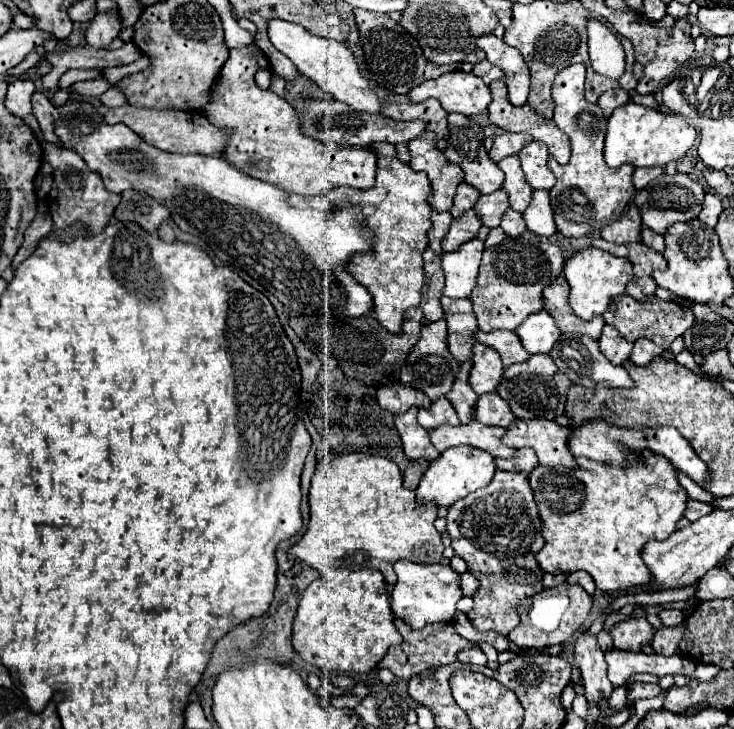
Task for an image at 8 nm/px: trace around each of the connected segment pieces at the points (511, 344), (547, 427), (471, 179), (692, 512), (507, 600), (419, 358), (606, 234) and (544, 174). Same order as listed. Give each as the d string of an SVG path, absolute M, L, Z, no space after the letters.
M494 330L494 332L488 332L488 334L486 332L476 332L476 340L482 342L482 344L492 346L500 354L504 366L524 362L530 356L528 352L524 352L524 346L520 344L520 338L512 330Z
M516 420L504 436L504 444L510 448L530 446L536 450L540 464L576 468L576 458L568 452L570 428L558 426L554 420Z
M448 114L448 122L450 122L450 136L448 136L448 148L444 154L450 162L454 162L462 168L464 182L478 188L482 194L490 194L490 192L500 190L502 182L504 182L504 172L500 172L500 168L488 158L488 152L484 148L482 126L476 120L466 118L462 114Z
M688 500L688 508L686 508L686 518L690 520L690 522L694 522L694 520L698 520L700 516L704 516L704 514L710 514L714 508L710 506L710 504L706 504L706 502L698 502L698 500Z
M496 470L488 486L448 508L446 522L456 556L468 562L470 572L480 582L468 618L478 630L496 630L508 636L520 622L518 602L544 588L542 570L536 564L536 552L544 546L544 538L540 536L540 516L528 476Z
M446 320L436 322L422 322L422 332L418 344L412 348L412 352L406 358L406 364L400 370L400 380L420 392L424 392L430 400L436 400L438 396L446 396L452 388L452 380L456 380L456 372L460 372L460 362L448 352L448 326Z
M630 204L628 212L622 214L620 220L608 224L602 228L602 238L614 244L626 244L626 242L640 242L640 228L642 228L642 220L640 220L640 210Z
M530 142L524 150L520 150L518 154L520 162L522 162L522 170L526 174L528 184L534 190L550 190L552 184L556 184L554 174L548 168L548 148L542 142Z

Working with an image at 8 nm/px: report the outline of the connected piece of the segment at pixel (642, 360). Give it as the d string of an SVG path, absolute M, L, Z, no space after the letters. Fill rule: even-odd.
M640 338L634 342L634 350L632 350L632 356L630 360L636 364L636 366L646 366L648 362L652 362L658 354L662 354L662 348L652 344L650 340L646 338Z

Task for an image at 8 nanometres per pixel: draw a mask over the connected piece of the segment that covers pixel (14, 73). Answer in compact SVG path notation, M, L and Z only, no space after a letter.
M32 51L18 66L11 68L6 73L11 77L18 77L25 71L35 67L40 61L41 57L37 54L36 51Z

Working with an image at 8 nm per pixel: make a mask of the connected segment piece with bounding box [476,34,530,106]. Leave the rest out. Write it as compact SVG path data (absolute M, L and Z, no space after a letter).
M494 34L480 36L476 44L480 44L480 48L486 52L488 62L504 70L508 100L514 106L524 106L528 98L528 86L530 86L530 72L528 66L524 64L524 58L516 52L516 48L508 46L504 40L496 38Z

